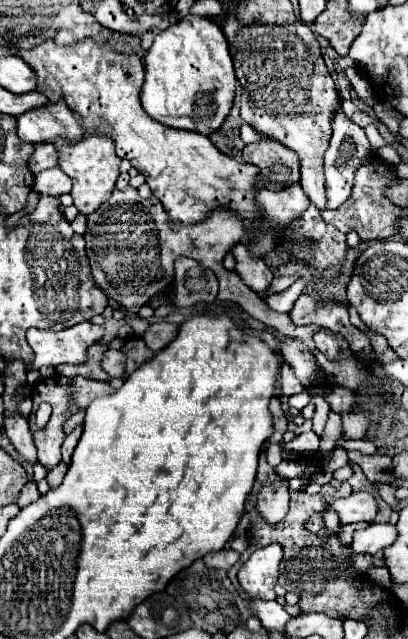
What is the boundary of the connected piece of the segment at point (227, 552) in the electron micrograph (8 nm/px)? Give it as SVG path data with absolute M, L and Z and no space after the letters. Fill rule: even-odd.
M222 549L222 551L216 551L216 553L208 553L204 557L204 563L210 567L210 569L224 569L228 571L236 561L238 561L238 553L232 551L232 549Z

